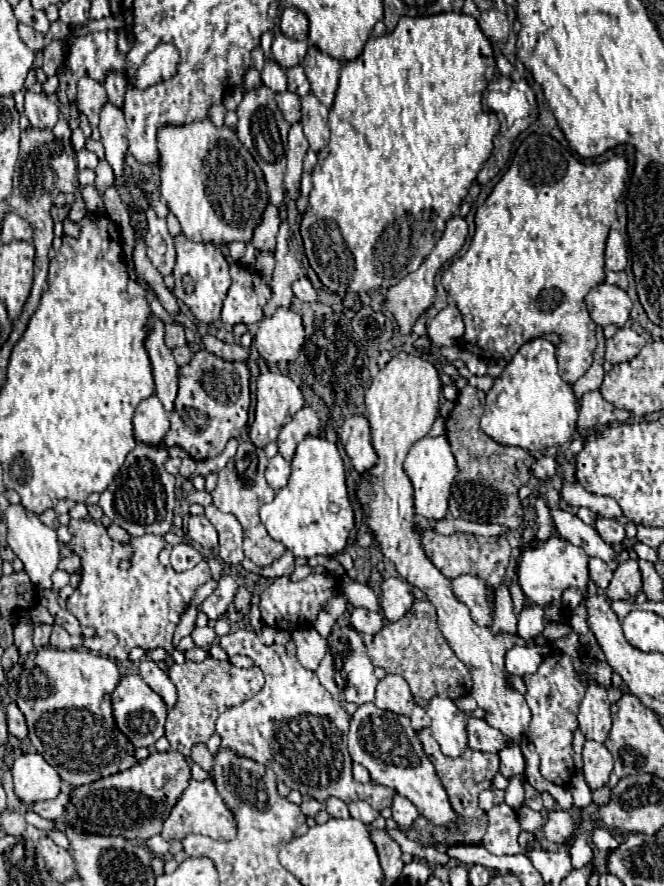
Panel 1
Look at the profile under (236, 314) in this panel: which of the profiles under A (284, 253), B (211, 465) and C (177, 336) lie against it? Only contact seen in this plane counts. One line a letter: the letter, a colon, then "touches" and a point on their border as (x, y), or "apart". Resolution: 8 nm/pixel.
A: touches (268, 300)
B: apart
C: apart

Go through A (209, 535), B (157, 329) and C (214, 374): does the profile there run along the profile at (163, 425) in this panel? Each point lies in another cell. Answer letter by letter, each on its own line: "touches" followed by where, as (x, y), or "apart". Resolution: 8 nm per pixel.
A: apart
B: touches (162, 404)
C: touches (169, 428)

